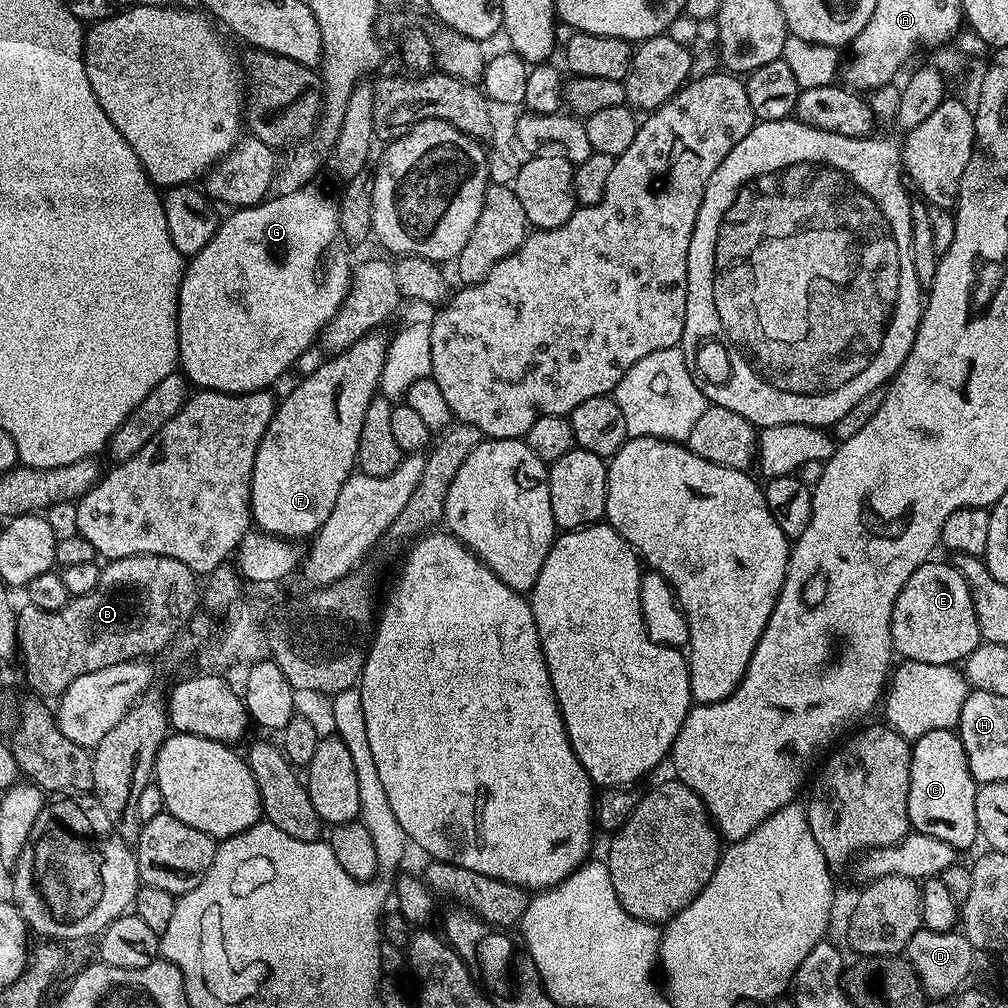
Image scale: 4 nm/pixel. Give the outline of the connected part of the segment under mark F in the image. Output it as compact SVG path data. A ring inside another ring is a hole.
M373 330L346 349L346 351L325 359L313 373L303 377L300 385L285 400L279 401L278 407L260 445L252 467L252 519L259 531L270 536L287 538L300 542L303 536L312 538L316 531L330 518L334 502L338 502L338 490L353 475L357 467L358 438L362 434L362 422L372 397L380 387L382 366L390 343L383 331Z

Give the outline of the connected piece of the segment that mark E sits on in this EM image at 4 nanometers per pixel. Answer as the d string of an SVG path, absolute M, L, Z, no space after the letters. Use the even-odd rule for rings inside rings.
M952 562L918 566L896 596L892 647L904 660L959 665L982 643L971 587Z

